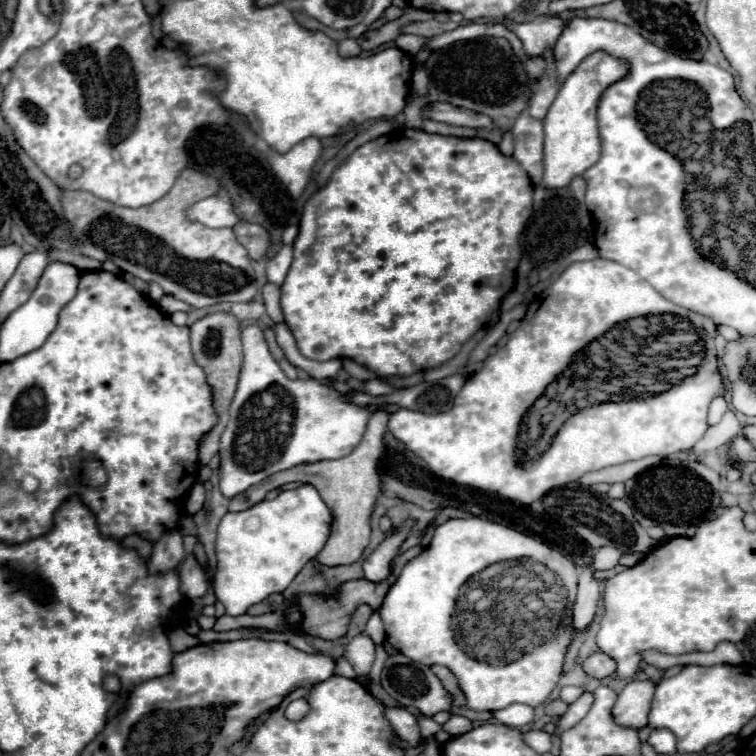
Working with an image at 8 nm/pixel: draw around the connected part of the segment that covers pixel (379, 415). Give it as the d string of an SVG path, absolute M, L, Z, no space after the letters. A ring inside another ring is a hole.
M377 410L371 416L359 446L351 454L347 454L345 458L323 460L323 462L315 462L315 464L301 464L301 466L295 466L291 470L283 470L279 474L273 474L271 478L265 478L263 482L251 486L243 494L237 494L229 502L229 510L231 512L243 512L243 510L255 506L257 502L261 502L269 490L275 490L287 482L307 482L307 484L317 488L317 492L321 494L321 498L325 500L325 504L329 506L331 516L333 516L329 540L327 540L325 548L319 552L317 560L321 564L327 564L327 566L353 564L355 560L359 560L365 546L369 544L369 536L371 536L369 518L373 512L373 504L375 504L377 496L381 494L377 462L383 454L383 434L387 430L387 418L389 418L389 414L385 410Z

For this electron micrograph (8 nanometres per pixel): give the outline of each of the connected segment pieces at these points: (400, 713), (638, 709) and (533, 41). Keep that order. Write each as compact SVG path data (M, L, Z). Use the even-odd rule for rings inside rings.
M385 708L385 718L389 720L393 732L399 734L401 740L409 742L411 746L417 746L421 742L417 720L405 708Z
M631 680L613 706L613 718L619 726L641 730L647 726L647 714L651 708L651 694L655 684L649 680Z
M537 16L521 24L505 18L501 24L521 38L523 48L529 56L543 56L543 52L557 42L563 30L563 20L555 16Z

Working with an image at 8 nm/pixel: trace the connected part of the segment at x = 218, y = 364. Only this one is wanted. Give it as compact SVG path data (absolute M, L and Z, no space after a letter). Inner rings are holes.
M209 314L197 320L191 326L191 348L193 348L195 362L203 368L207 384L211 386L213 406L217 412L217 424L199 442L199 464L205 466L219 450L219 434L223 432L223 426L227 424L227 406L231 404L231 398L235 394L235 386L239 380L239 366L243 362L241 328L239 328L237 318L231 314Z

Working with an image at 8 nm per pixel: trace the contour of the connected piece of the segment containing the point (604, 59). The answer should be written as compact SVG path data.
M595 52L587 56L575 72L563 82L559 94L545 116L545 152L543 152L543 188L565 188L575 176L581 176L599 160L601 142L597 132L597 102L603 90L627 74L627 64L609 54Z

